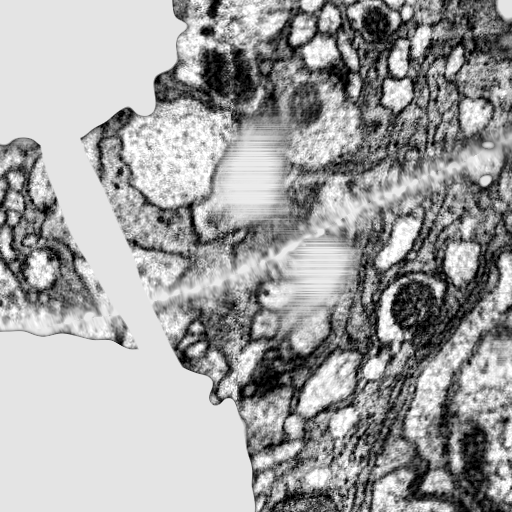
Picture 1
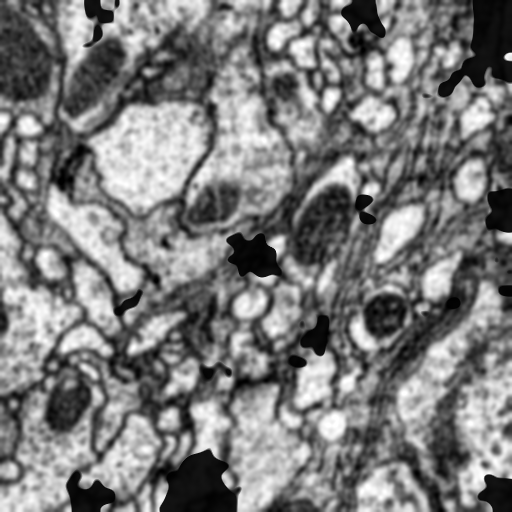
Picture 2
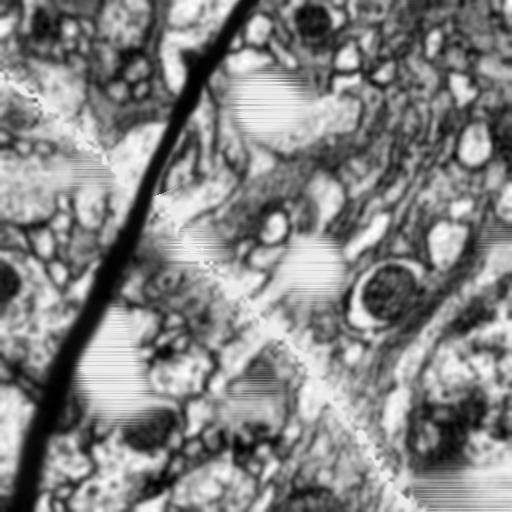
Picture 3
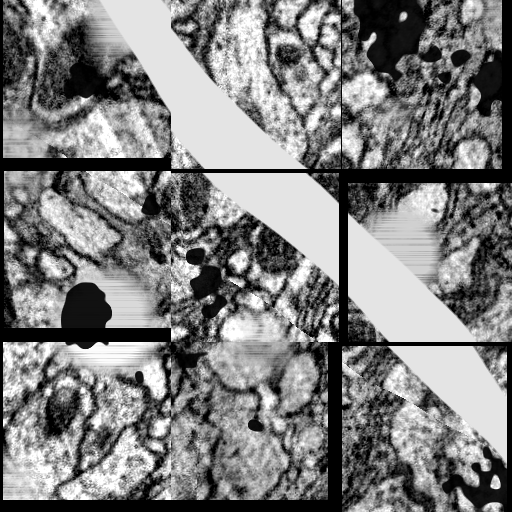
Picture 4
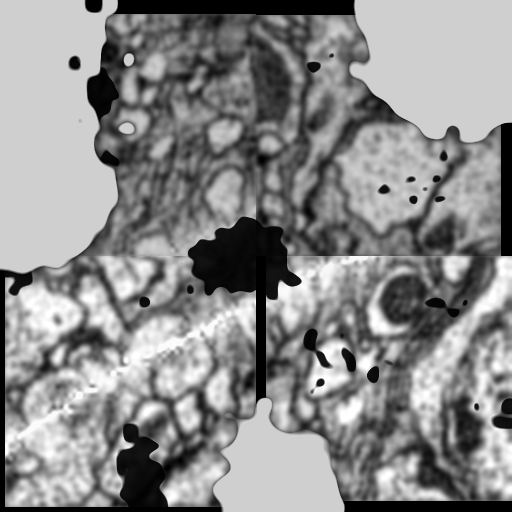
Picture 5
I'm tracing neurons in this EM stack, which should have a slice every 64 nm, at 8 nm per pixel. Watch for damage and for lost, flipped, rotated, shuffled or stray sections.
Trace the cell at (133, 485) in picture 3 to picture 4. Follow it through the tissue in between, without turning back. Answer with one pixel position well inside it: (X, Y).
(128, 464)

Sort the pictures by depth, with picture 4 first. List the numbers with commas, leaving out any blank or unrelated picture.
4, 2, 5, 1, 3

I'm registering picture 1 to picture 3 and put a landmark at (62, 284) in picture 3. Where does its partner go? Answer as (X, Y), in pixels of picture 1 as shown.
(18, 266)

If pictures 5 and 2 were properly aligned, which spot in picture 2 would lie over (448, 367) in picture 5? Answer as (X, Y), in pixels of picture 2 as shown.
(431, 383)

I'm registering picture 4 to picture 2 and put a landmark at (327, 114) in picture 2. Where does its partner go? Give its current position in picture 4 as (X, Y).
(334, 89)

